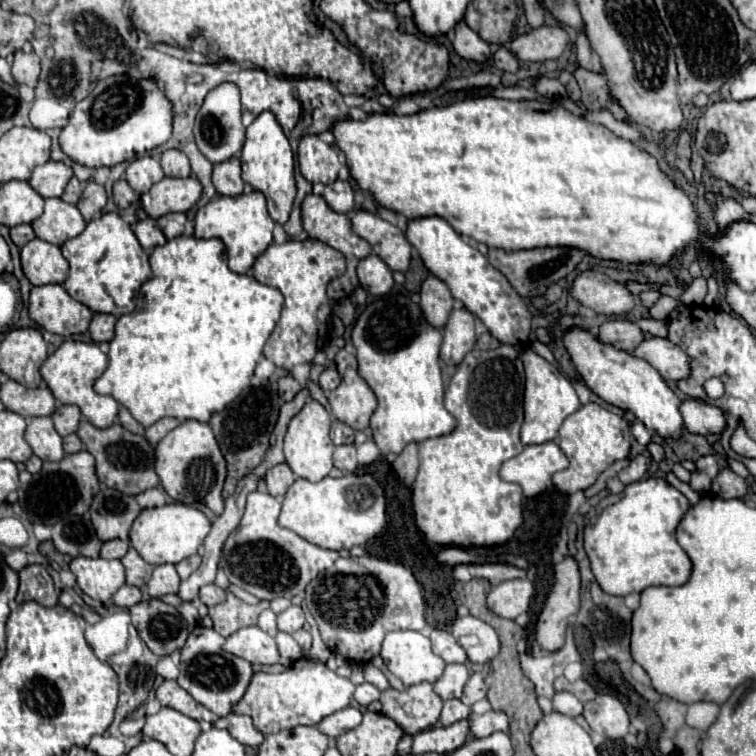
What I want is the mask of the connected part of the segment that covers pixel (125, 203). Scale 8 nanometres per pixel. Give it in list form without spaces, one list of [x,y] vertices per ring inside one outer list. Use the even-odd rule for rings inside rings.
[[[120,178],[120,180],[114,184],[112,196],[114,196],[114,202],[116,202],[118,208],[128,208],[130,204],[138,202],[138,198],[140,198],[140,196],[130,188],[130,184],[128,184],[124,178]]]

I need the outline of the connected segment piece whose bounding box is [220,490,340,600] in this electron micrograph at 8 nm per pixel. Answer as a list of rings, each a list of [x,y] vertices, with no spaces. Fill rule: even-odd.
[[[260,490],[250,492],[240,526],[228,536],[222,548],[220,566],[228,576],[230,584],[244,588],[246,592],[258,596],[260,600],[274,600],[280,596],[292,598],[296,594],[304,594],[308,582],[314,580],[314,576],[318,576],[322,570],[330,568],[340,556],[338,552],[324,550],[318,548],[316,544],[306,542],[292,530],[280,528],[278,514],[280,514],[278,498]]]

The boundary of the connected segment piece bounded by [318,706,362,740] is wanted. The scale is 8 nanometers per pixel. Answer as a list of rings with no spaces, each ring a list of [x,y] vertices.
[[[344,708],[340,712],[334,712],[330,716],[326,716],[320,724],[318,724],[318,730],[322,734],[326,734],[330,740],[336,740],[340,734],[356,728],[358,724],[362,722],[362,712],[356,710],[356,708]]]

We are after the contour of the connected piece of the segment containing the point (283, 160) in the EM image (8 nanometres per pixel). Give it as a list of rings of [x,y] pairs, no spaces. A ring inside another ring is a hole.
[[[262,112],[246,128],[246,142],[244,142],[240,160],[242,160],[242,180],[266,196],[270,218],[278,224],[286,224],[296,196],[295,156],[292,154],[288,138],[284,136],[272,112]]]

